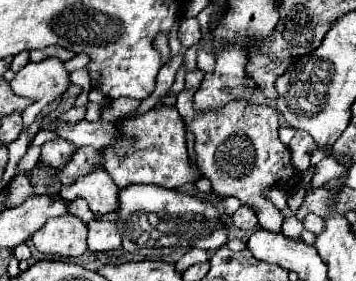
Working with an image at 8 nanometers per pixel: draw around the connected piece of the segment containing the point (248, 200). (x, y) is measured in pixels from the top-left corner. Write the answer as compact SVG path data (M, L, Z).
M183 90L177 96L175 108L179 110L187 130L195 134L197 168L211 180L215 198L237 198L243 206L255 210L261 228L269 232L281 232L285 214L265 196L265 190L275 184L275 188L295 192L301 182L301 172L293 168L289 148L279 140L279 112L269 104L229 102L219 112L195 114L193 92L195 90Z

